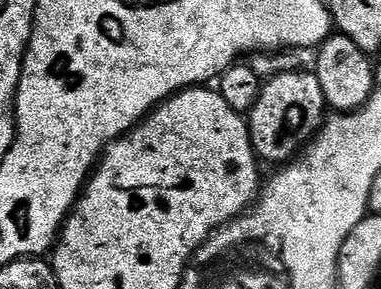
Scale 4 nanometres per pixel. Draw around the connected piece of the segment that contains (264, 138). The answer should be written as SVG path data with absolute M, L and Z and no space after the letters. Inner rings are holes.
M295 69L292 73L277 74L268 85L266 82L260 88L257 103L249 114L255 156L263 163L287 163L298 157L304 146L322 129L328 109L321 83L318 82L318 75L314 71L302 73L301 70Z

